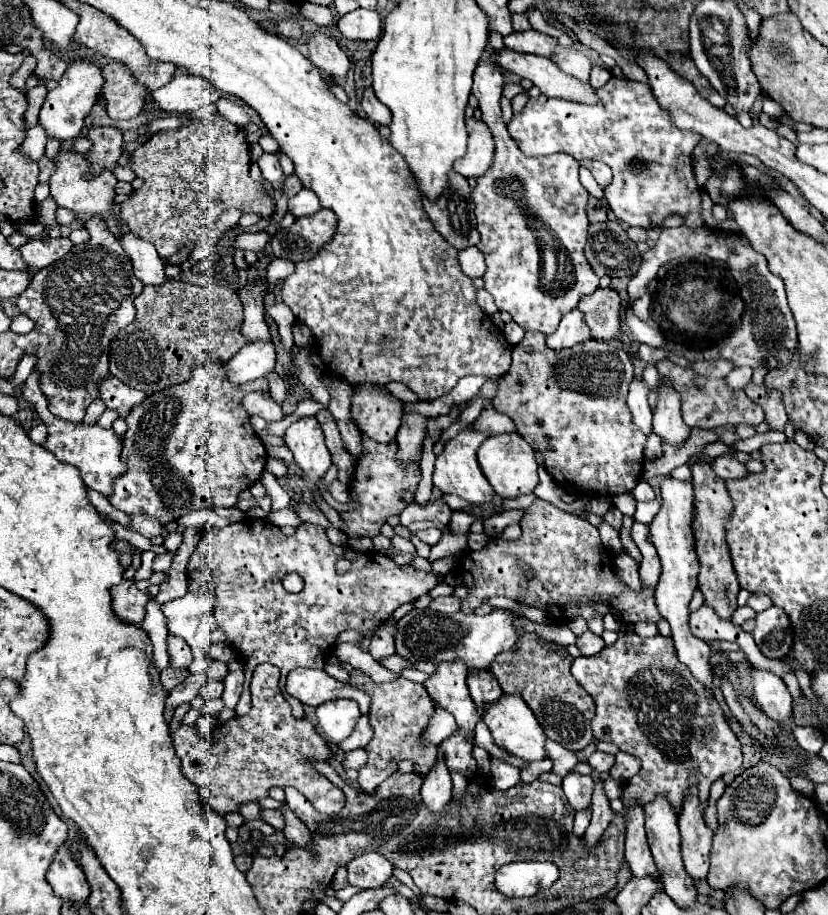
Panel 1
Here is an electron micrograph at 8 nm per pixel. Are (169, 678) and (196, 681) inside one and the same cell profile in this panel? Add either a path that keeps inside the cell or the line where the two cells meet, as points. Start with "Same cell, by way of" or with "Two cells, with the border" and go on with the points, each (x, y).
Two cells, with the border (168, 693), (171, 690), (173, 690), (175, 686), (178, 686), (181, 682), (184, 682), (185, 678), (187, 678), (187, 676), (190, 673)

